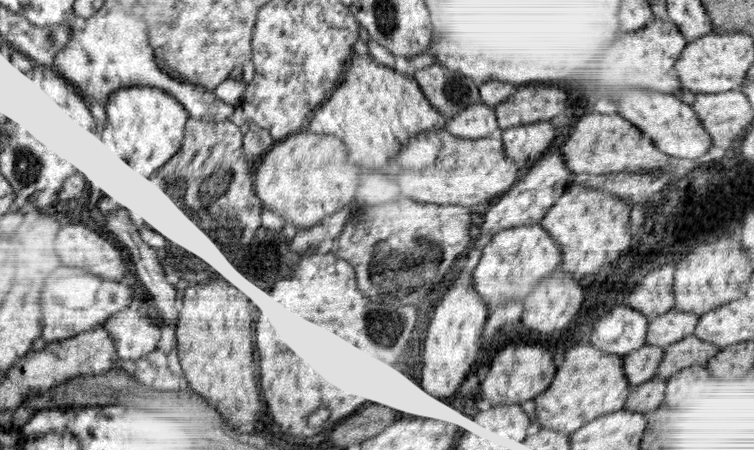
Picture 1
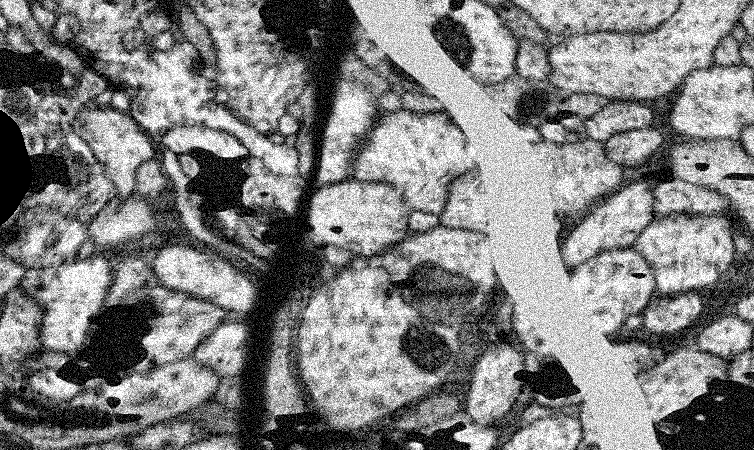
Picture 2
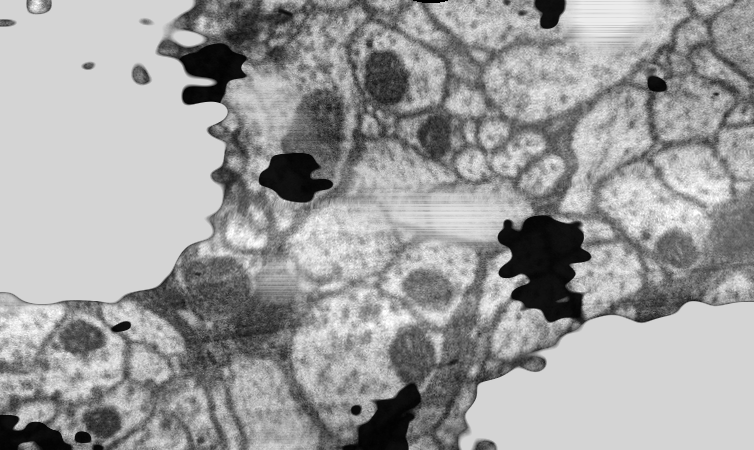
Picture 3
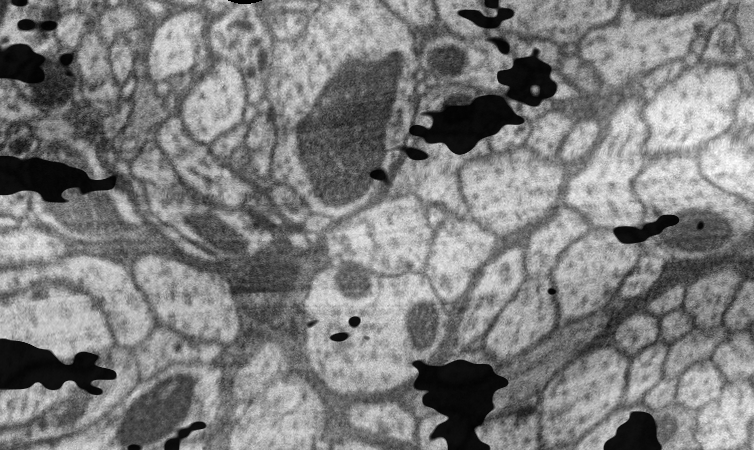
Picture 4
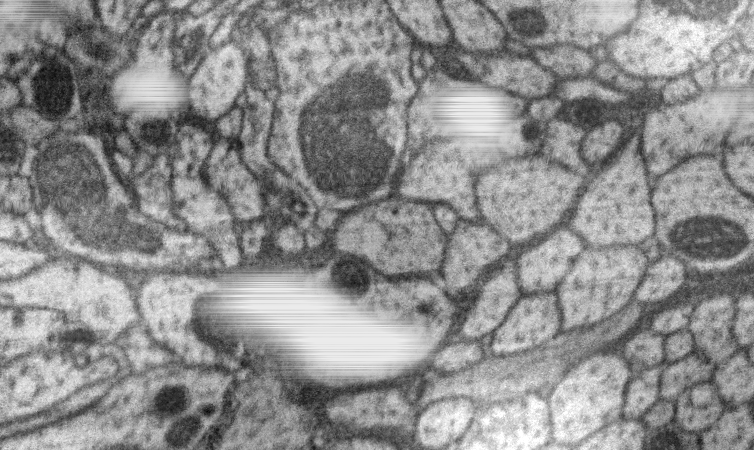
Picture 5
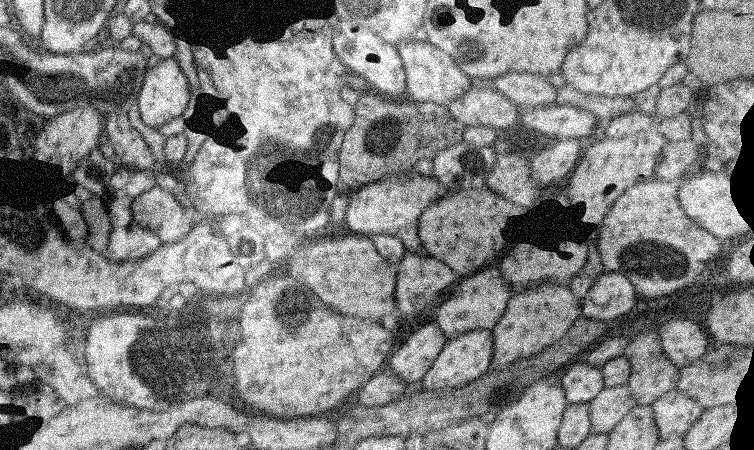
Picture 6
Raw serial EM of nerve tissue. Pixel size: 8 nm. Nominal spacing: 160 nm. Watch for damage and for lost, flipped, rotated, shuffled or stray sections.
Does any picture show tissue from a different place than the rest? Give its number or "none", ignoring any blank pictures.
none

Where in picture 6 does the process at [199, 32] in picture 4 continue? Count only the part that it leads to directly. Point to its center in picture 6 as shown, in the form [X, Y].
[74, 134]

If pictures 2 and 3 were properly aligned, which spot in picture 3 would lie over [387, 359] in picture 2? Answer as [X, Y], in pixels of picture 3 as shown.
[374, 375]

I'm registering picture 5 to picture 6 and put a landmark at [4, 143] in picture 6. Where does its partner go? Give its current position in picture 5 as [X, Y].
[69, 110]

